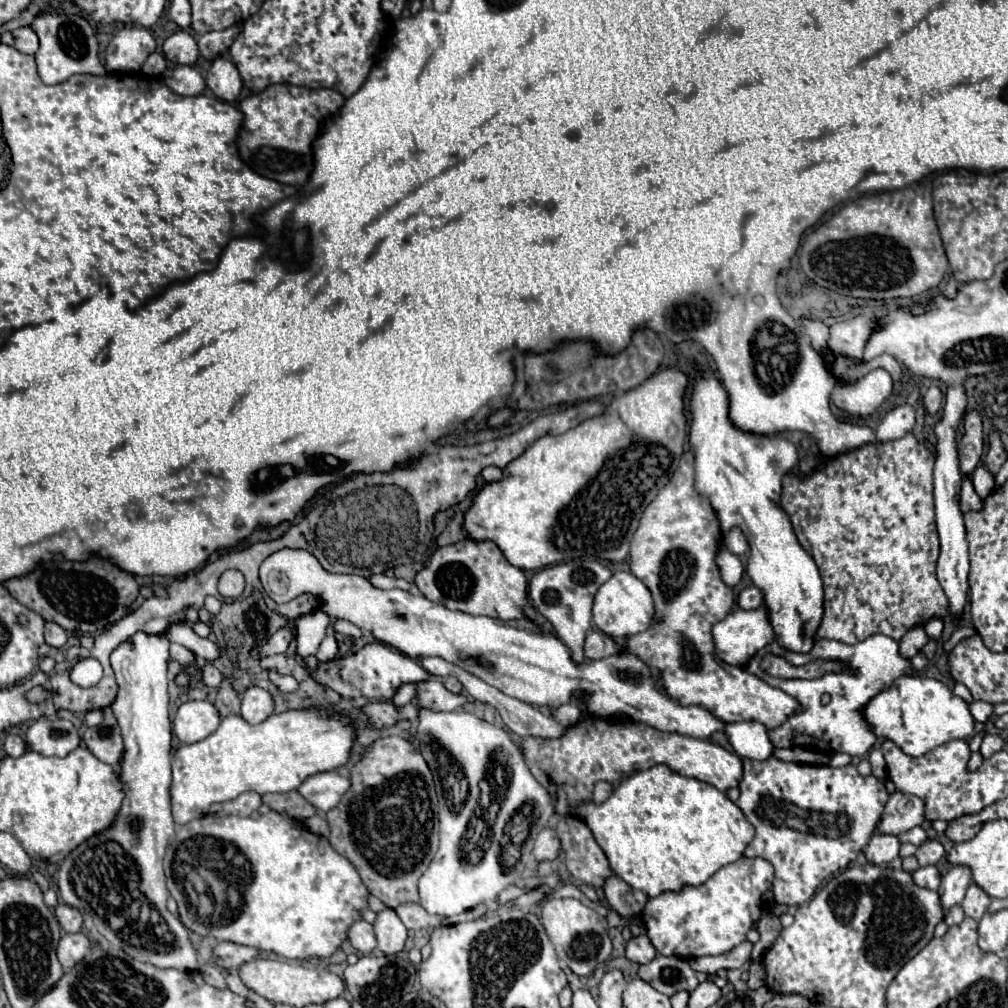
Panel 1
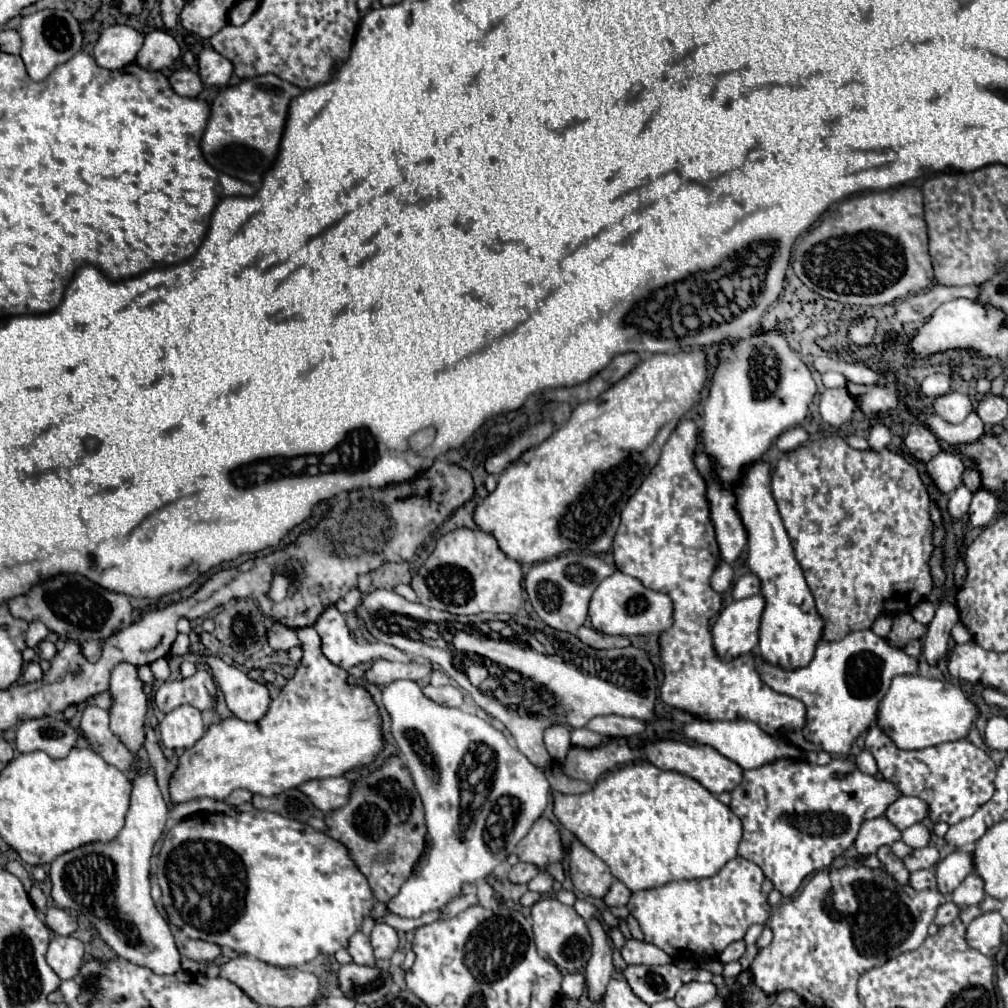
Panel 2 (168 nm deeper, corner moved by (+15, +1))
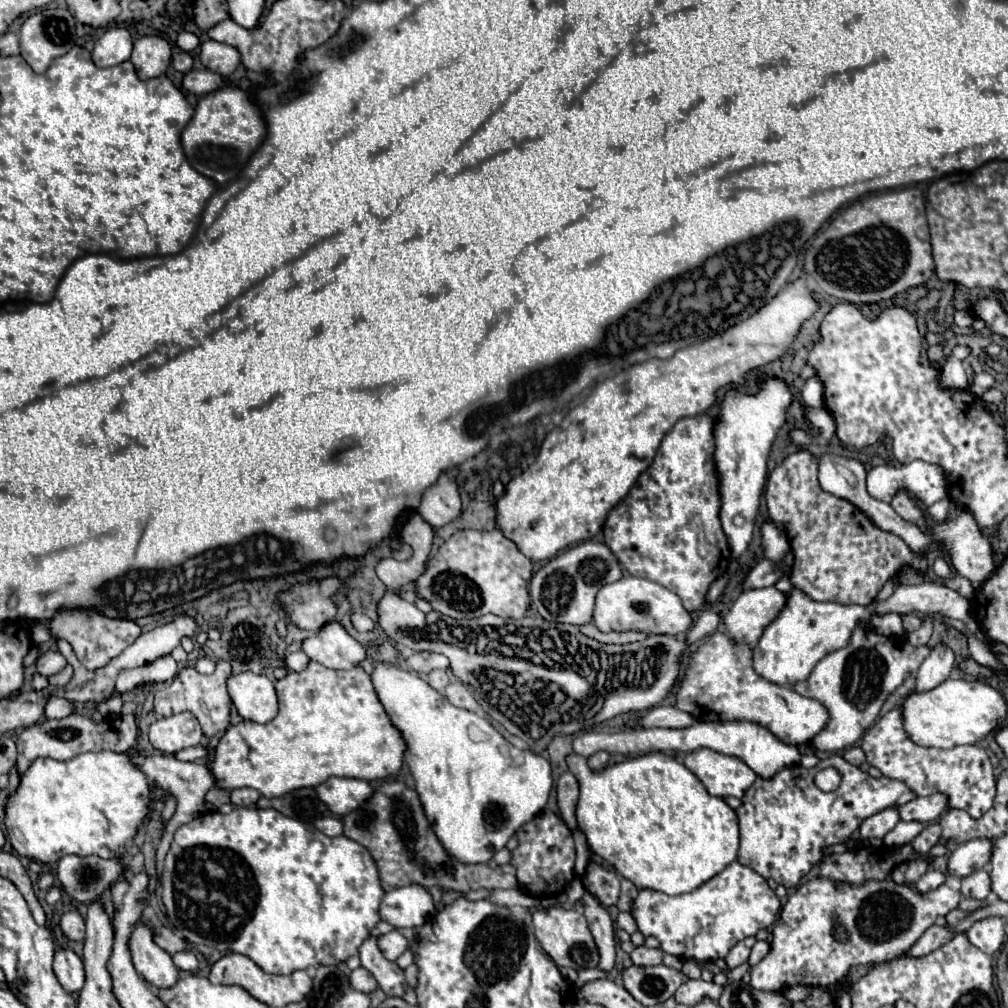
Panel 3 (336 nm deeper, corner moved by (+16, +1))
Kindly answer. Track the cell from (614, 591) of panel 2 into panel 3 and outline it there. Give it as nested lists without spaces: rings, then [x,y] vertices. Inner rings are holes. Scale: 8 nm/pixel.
[[[622,576],[620,580],[606,584],[600,588],[596,596],[596,608],[594,608],[594,624],[600,632],[644,632],[648,636],[652,634],[668,634],[676,636],[690,628],[692,616],[684,610],[680,598],[670,592],[668,588],[650,582],[646,578],[638,576]]]

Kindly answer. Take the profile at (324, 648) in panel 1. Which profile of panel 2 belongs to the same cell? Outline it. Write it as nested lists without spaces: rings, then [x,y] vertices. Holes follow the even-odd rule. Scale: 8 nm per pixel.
[[[299,628],[297,636],[303,642],[303,660],[271,702],[267,716],[255,724],[239,718],[213,724],[191,750],[183,752],[169,784],[175,804],[203,796],[225,800],[237,788],[277,796],[309,780],[363,768],[383,750],[381,716],[371,694],[363,686],[349,684],[349,674],[321,656],[315,628]]]

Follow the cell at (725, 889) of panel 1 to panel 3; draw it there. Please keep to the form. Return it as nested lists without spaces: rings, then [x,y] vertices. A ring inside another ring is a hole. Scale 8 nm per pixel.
[[[732,862],[720,874],[688,894],[668,896],[656,890],[640,890],[630,910],[638,930],[644,936],[658,938],[664,952],[702,962],[724,958],[736,942],[754,936],[762,928],[770,928],[778,912],[780,900],[768,882],[740,862]]]

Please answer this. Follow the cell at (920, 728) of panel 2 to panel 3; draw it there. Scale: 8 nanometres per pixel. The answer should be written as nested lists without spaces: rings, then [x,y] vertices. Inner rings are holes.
[[[944,680],[928,692],[910,692],[902,702],[902,720],[908,738],[918,746],[954,748],[976,744],[998,728],[1006,714],[1006,702],[1000,692],[980,680]]]

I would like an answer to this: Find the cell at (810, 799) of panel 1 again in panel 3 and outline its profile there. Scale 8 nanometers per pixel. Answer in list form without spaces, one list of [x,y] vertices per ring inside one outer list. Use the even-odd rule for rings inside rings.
[[[838,754],[822,760],[814,768],[804,768],[804,766],[796,764],[796,766],[780,770],[772,778],[758,776],[756,782],[752,784],[752,788],[748,788],[748,792],[742,796],[742,806],[736,810],[738,820],[740,820],[738,862],[744,866],[750,866],[752,870],[756,870],[766,880],[772,878],[772,880],[776,880],[776,884],[784,884],[786,888],[794,888],[794,886],[798,886],[800,878],[806,876],[810,872],[810,868],[822,860],[826,846],[844,844],[848,838],[852,838],[852,834],[862,824],[862,820],[878,814],[886,808],[902,806],[902,804],[910,802],[912,798],[914,798],[914,792],[904,782],[892,780],[886,776],[870,778],[868,772],[860,770],[858,766],[852,766],[850,762],[846,762]],[[828,766],[834,766],[842,772],[842,784],[834,792],[822,792],[814,784],[816,772],[822,768],[828,768]]]

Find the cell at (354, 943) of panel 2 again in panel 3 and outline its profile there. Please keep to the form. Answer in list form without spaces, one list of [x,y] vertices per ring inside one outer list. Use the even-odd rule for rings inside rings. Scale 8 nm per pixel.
[[[366,938],[360,946],[360,962],[362,966],[378,980],[380,988],[386,996],[402,996],[404,994],[404,972],[396,966],[396,962],[390,962],[382,956],[382,952],[376,946],[376,938]]]

